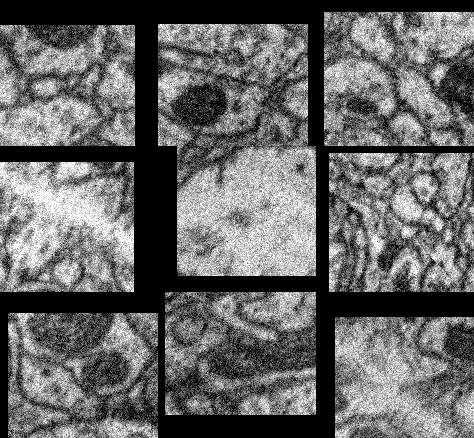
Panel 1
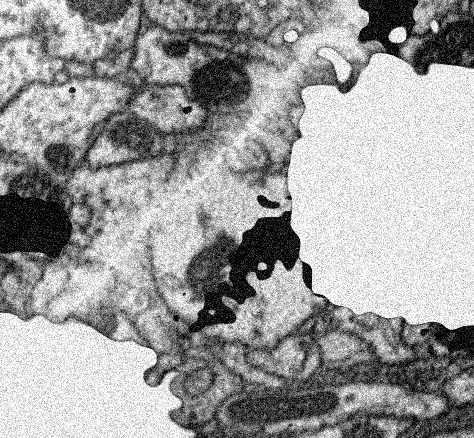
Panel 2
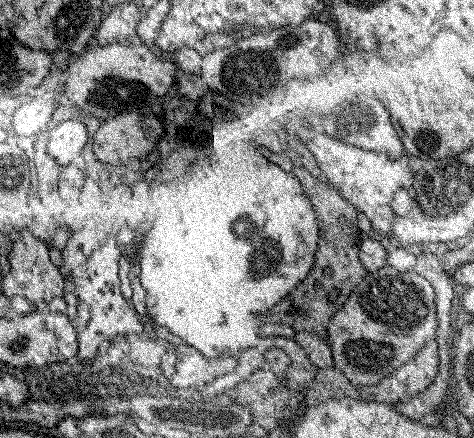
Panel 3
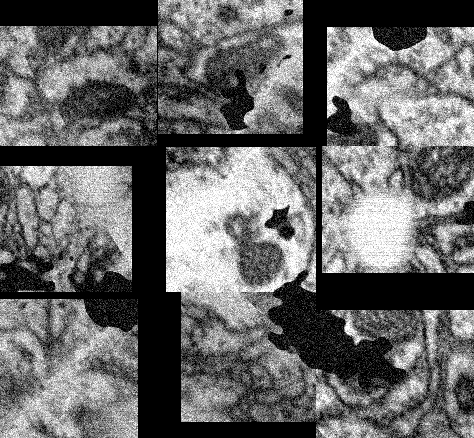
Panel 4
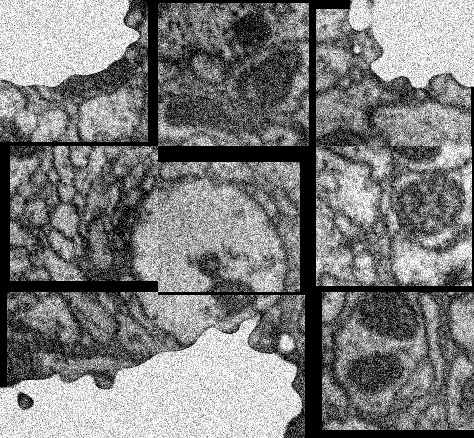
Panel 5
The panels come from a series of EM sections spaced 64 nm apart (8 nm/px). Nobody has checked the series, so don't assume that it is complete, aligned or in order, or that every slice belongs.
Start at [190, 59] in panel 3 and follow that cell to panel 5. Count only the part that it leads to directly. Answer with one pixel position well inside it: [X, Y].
[211, 68]

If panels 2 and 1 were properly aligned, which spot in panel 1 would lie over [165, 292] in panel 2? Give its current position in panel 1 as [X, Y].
[126, 282]

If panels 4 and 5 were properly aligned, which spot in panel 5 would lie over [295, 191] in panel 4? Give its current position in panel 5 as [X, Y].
[271, 228]

